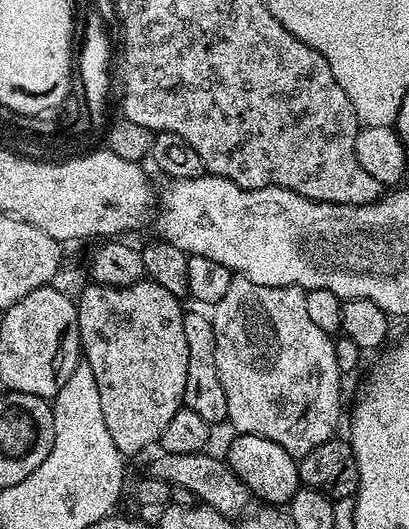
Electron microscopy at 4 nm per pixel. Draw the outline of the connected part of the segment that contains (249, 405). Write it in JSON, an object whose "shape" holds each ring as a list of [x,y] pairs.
{"shape":[[[234,277],[230,281],[230,289],[226,289],[226,293],[222,296],[222,301],[218,301],[211,308],[210,318],[214,325],[214,357],[218,365],[218,377],[222,381],[222,389],[226,389],[227,422],[232,423],[233,432],[241,435],[266,437],[266,441],[274,441],[278,445],[282,445],[282,449],[286,449],[286,453],[297,457],[318,449],[318,445],[322,445],[327,439],[333,438],[337,434],[336,426],[340,423],[342,376],[338,369],[338,361],[334,361],[334,339],[322,329],[318,329],[318,325],[314,325],[314,320],[310,318],[306,310],[306,294],[301,288],[254,285],[254,281],[243,277]]]}

